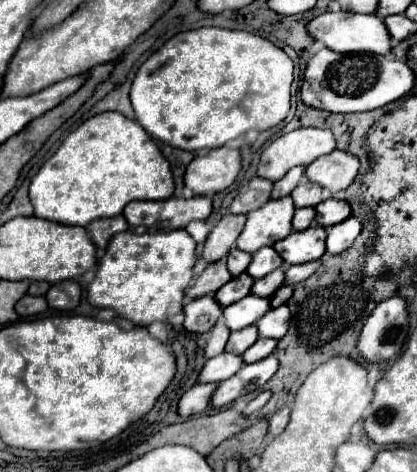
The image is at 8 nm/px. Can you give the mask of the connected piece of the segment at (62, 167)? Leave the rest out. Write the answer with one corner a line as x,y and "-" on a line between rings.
102,112
78,126
30,182
34,216
70,226
114,218
132,200
166,200
172,194
170,164
144,128
120,112

